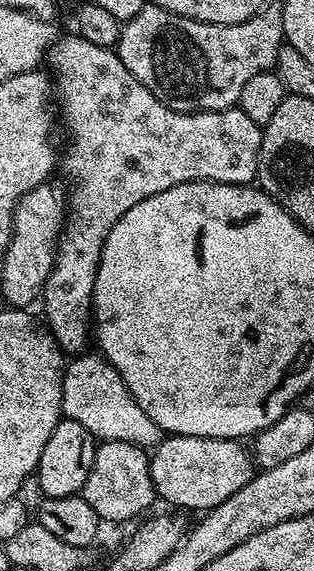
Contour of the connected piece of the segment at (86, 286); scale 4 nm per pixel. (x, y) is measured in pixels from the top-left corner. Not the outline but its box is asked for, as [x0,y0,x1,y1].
[42,34,262,354]

